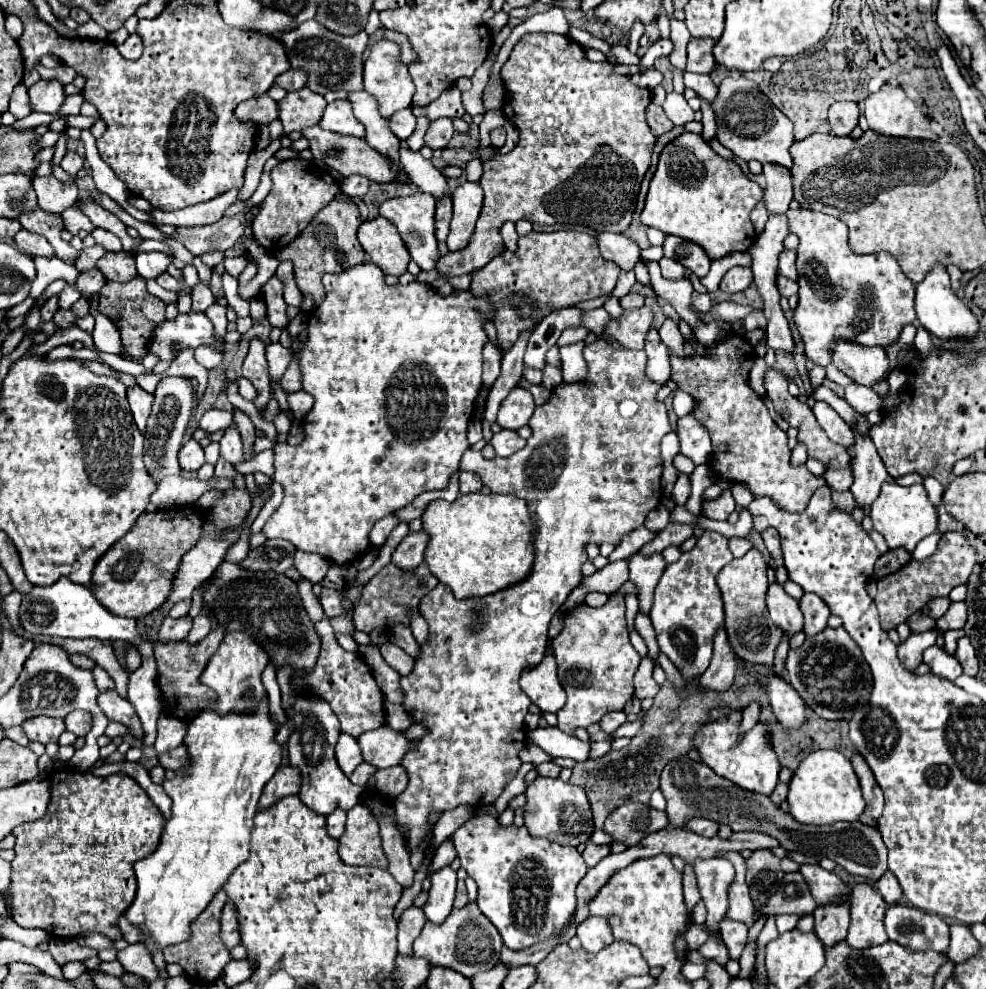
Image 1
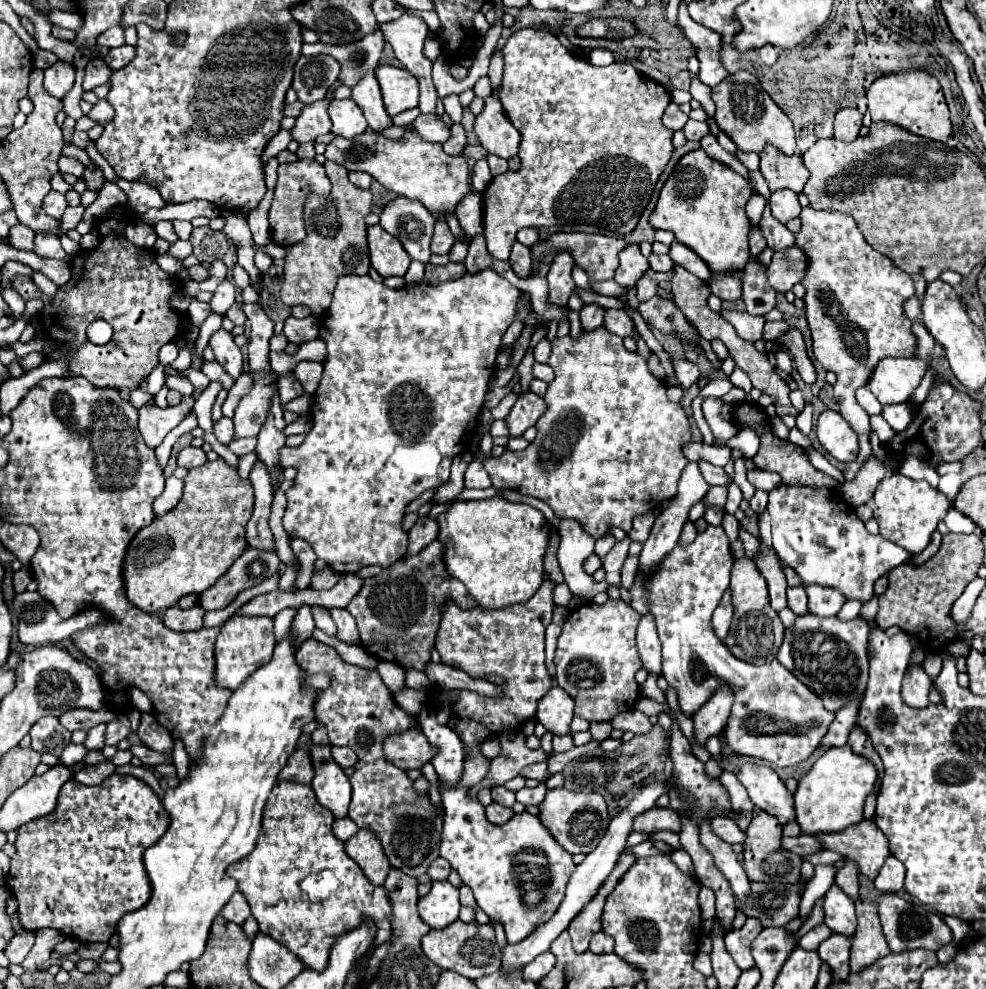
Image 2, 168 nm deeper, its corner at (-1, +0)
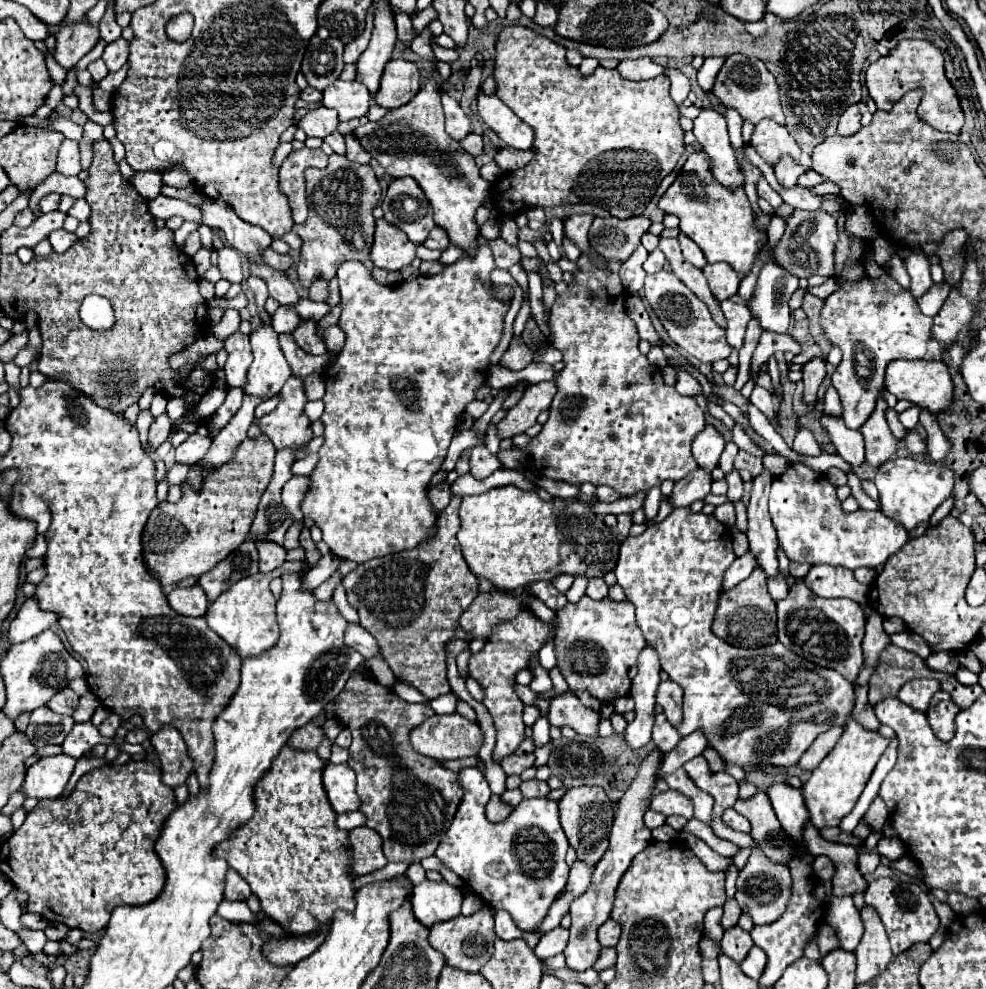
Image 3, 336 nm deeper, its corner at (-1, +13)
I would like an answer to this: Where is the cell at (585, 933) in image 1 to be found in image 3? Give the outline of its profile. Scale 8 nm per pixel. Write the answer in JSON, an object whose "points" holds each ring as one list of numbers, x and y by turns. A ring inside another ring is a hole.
{"points":[[608,919,606,923,600,925,600,929,598,929,598,941,600,941,602,947,616,947,618,937,620,937,620,925,616,921]]}

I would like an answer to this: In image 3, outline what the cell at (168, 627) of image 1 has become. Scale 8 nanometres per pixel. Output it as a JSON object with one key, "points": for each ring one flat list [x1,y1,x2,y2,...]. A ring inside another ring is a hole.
{"points":[[194,585,190,589,172,589,166,595,170,607,180,613,180,615,190,615,190,617,202,617,208,607,208,599,202,591,200,585]]}

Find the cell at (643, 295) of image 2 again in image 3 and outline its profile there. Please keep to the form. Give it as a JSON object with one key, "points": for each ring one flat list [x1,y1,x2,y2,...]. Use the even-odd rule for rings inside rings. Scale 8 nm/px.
{"points":[[656,249,656,251,652,251,652,253,648,255,648,259,646,259,646,263,644,263,644,271,646,271,648,275,654,275,654,273,662,271,664,263,666,263,664,253,662,253,660,249]]}

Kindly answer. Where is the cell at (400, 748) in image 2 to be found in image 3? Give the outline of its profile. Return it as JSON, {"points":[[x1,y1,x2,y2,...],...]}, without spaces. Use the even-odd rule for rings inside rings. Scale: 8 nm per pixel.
{"points":[[432,715,418,727,410,731,410,745,416,753,432,757,432,759,462,759,462,757,474,757,478,755,478,749,482,745,482,731,478,723,472,723,464,719,462,715]]}

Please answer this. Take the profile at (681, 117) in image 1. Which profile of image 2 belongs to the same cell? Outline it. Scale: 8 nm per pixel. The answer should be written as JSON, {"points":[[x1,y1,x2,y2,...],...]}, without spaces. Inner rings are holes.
{"points":[[688,120,684,126,684,134,688,140,702,140,704,136,710,134,710,128,706,122,696,122,696,120]]}

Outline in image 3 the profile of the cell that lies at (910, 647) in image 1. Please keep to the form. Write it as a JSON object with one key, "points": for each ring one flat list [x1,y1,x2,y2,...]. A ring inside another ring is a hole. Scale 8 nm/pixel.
{"points":[[914,679,906,685,902,685,902,689,898,691,898,699,904,701,906,705,910,705,912,709,918,711,926,711,928,703,932,699,932,695,938,691,936,681,924,681,924,679]]}

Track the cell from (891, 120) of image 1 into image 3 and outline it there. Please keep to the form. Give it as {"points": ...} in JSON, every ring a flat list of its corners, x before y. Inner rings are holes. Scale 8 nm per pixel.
{"points":[[904,39,900,45,890,51,886,57,880,57,876,63,872,63,866,71,866,87,870,97,874,99,878,109,890,111,892,105,910,89,924,87,924,97,918,105,918,117,932,125,938,131,948,133,960,133,960,127,964,125,964,113,960,109,958,97,948,83,944,75,944,59,938,47,934,47,928,41,916,41,916,39],[900,73,908,73,908,77,900,77]]}

